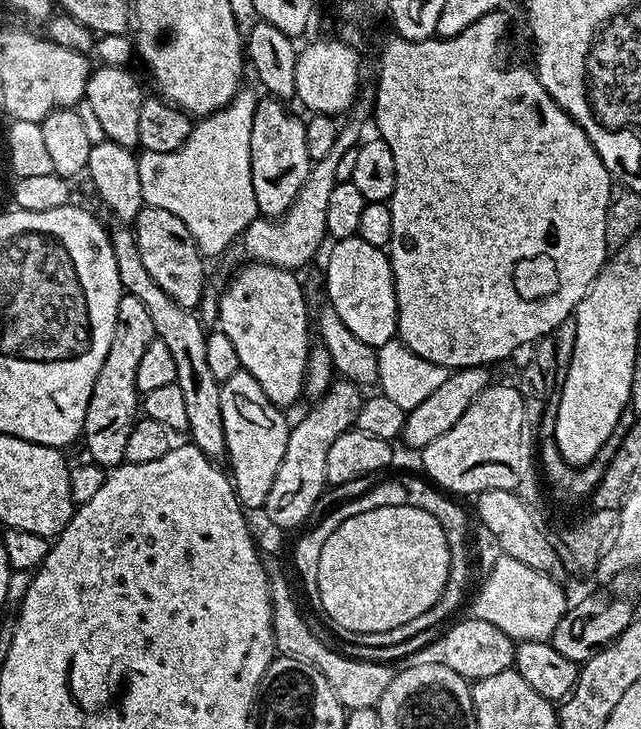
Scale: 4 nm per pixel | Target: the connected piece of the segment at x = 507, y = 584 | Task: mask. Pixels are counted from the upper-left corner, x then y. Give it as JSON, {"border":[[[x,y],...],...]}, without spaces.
{"border":[[[503,555],[486,576],[474,604],[473,617],[497,626],[516,642],[549,641],[567,610],[564,588],[547,574]]]}

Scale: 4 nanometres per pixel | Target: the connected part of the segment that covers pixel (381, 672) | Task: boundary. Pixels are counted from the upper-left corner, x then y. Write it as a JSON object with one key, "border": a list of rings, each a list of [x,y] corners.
{"border":[[[273,579],[270,584],[272,594],[272,638],[274,648],[279,655],[293,656],[299,660],[305,660],[307,664],[313,664],[330,682],[330,690],[338,694],[338,702],[343,704],[345,709],[353,708],[375,708],[380,703],[386,686],[390,686],[394,672],[384,664],[371,664],[368,660],[351,660],[332,648],[327,648],[318,637],[312,633],[310,625],[304,621],[292,592],[284,580]]]}

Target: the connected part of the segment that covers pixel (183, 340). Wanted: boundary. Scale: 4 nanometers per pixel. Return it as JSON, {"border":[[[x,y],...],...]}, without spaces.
{"border":[[[126,226],[112,228],[110,235],[114,246],[114,258],[118,262],[118,278],[120,287],[125,293],[142,302],[146,306],[150,318],[154,321],[156,339],[166,342],[170,354],[174,357],[174,370],[176,371],[176,384],[182,390],[186,405],[186,422],[188,423],[187,435],[191,443],[196,445],[202,454],[216,462],[226,453],[226,430],[222,426],[222,394],[220,393],[221,381],[214,378],[206,359],[206,338],[208,332],[200,325],[197,313],[191,308],[178,306],[154,278],[142,266],[142,254],[138,254],[136,233]]]}

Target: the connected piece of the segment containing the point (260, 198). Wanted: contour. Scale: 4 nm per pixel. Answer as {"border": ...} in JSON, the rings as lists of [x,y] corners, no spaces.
{"border":[[[257,99],[254,126],[250,126],[250,178],[256,211],[264,218],[275,218],[290,210],[314,163],[306,150],[305,121],[299,120],[288,107],[283,100]]]}

